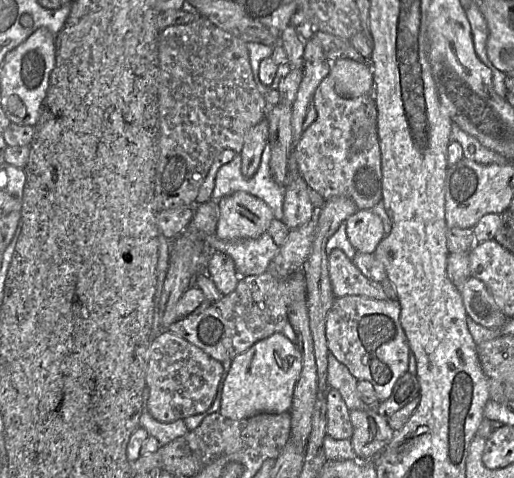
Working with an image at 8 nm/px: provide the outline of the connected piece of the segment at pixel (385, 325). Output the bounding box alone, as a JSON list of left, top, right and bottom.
[325,295,411,402]

